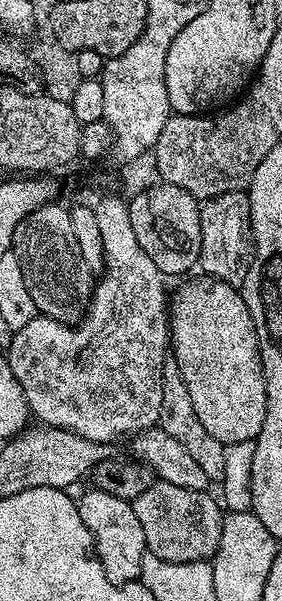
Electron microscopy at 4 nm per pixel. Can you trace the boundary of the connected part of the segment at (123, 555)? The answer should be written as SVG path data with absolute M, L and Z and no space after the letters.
M88 487L83 494L78 494L77 504L81 523L89 527L93 535L95 553L99 556L101 567L105 567L105 575L114 585L130 585L139 581L141 563L147 554L145 531L137 519L137 511L132 502L117 499L117 495L109 495L109 491L101 491Z

